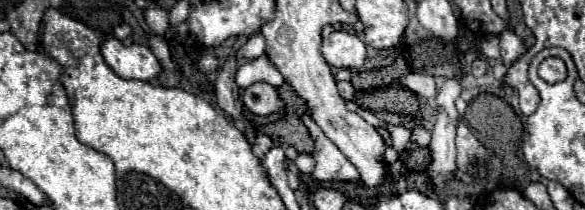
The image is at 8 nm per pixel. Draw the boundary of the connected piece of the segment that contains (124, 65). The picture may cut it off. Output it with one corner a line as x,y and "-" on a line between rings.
115,36
103,38
101,54
103,54
105,62
121,78
151,80
161,72
159,60
153,56
153,52
147,46
141,46
141,44
125,46

